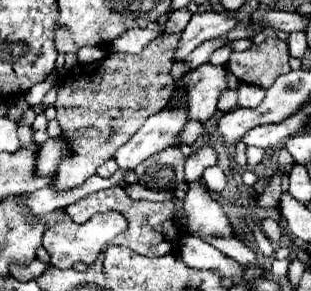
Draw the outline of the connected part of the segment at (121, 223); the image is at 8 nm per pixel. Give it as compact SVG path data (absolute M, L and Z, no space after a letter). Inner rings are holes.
M111 212L111 214L95 214L85 224L75 224L75 222L71 222L71 218L67 218L63 222L51 220L47 224L45 234L43 234L43 246L49 252L51 264L57 266L57 268L71 268L75 262L93 264L95 258L99 256L101 248L109 240L113 240L119 232L125 232L125 230L127 230L127 220L123 220L123 216L119 216L117 212Z

